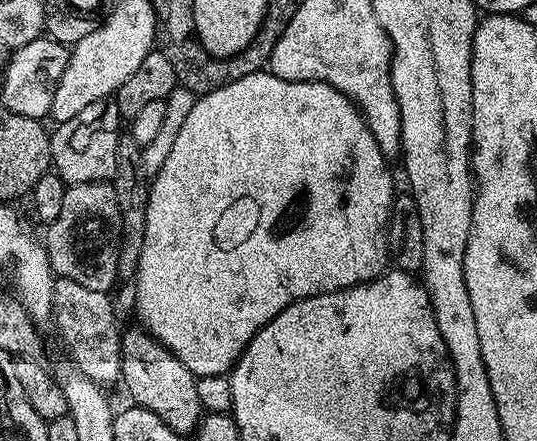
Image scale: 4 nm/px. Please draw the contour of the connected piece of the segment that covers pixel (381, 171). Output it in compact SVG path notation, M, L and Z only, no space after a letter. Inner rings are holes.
M263 69L242 77L233 84L214 89L208 95L199 96L182 129L178 129L178 137L174 137L170 157L162 161L162 169L158 169L158 173L150 180L148 204L144 210L146 229L138 269L134 276L139 326L158 340L166 350L174 353L174 357L178 357L178 361L182 361L182 365L186 365L192 375L227 376L236 366L240 354L250 340L291 303L297 303L299 299L311 295L325 295L377 279L379 275L384 274L390 263L387 230L394 190L392 191L392 175L388 172L388 163L389 160L382 153L382 149L378 149L378 141L374 141L374 133L370 133L359 107L347 95L325 83L291 83ZM242 199L254 201L260 213L260 220L238 245L218 245L214 241L214 225L218 225L218 217L222 217L222 212L229 205L234 205L234 201Z

